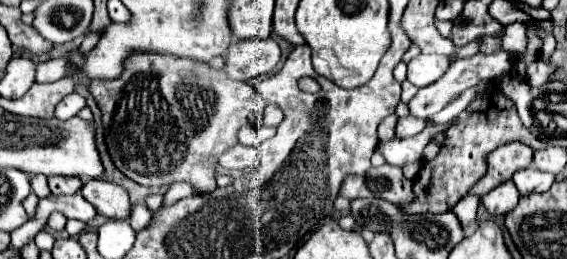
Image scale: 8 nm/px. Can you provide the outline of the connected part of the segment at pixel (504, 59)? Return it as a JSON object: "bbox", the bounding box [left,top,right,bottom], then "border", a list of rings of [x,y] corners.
{"bbox":[408,51,512,119],"border":[[[498,51],[498,53],[478,53],[474,57],[468,57],[468,59],[456,59],[450,69],[442,75],[442,79],[438,79],[436,83],[420,89],[416,93],[416,97],[408,103],[408,109],[410,109],[410,115],[412,117],[418,117],[418,119],[426,119],[434,113],[438,113],[442,107],[446,107],[448,103],[452,103],[462,91],[478,85],[480,81],[492,81],[492,79],[500,79],[504,75],[508,75],[512,69],[512,57],[510,57],[510,51]]]}

